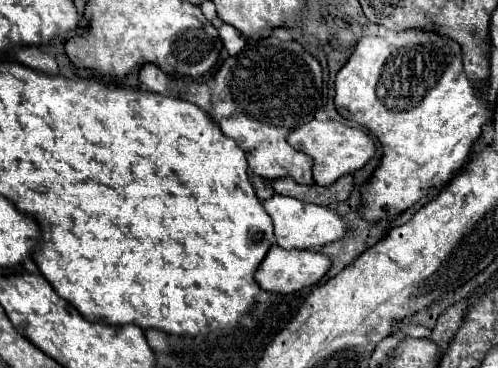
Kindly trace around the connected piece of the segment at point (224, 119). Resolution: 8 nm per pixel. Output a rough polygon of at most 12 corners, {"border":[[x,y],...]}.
{"border":[[250,41],[208,83],[140,69],[206,111],[254,175],[314,185],[288,145],[320,109],[320,63]]}

